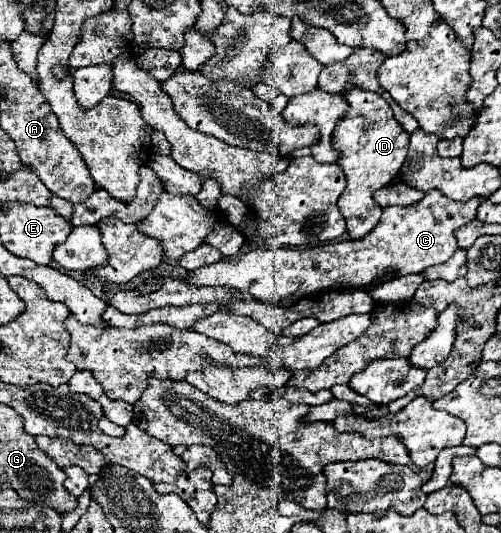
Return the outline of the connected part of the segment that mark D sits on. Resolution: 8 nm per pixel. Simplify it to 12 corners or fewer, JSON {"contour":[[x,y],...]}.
{"contour":[[352,87],[336,123],[350,239],[378,225],[372,193],[398,177],[410,135],[378,93]]}

